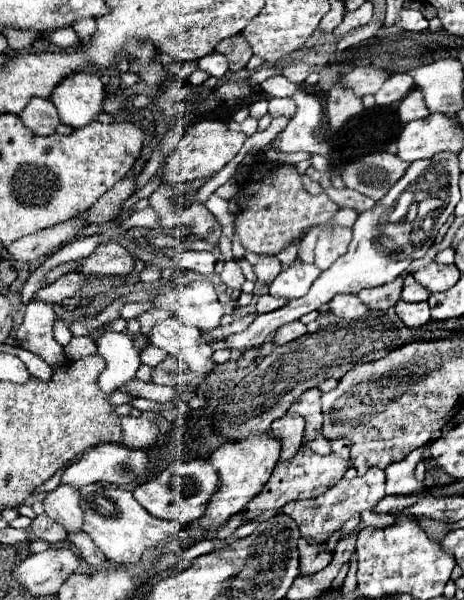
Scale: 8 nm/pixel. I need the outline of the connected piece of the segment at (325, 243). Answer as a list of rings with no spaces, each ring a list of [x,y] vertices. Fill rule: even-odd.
[[[342,226],[326,228],[318,238],[314,264],[320,270],[330,268],[342,254],[346,254],[346,248],[348,248],[350,240],[352,240],[352,230],[350,228],[342,228]]]

